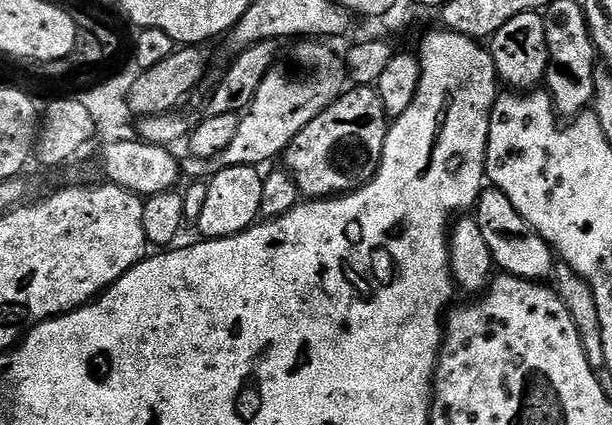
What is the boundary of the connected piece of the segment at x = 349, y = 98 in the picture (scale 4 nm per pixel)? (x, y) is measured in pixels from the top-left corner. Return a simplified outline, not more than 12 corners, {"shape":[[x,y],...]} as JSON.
{"shape":[[353,87],[289,145],[309,199],[377,174],[390,122],[376,88]]}

